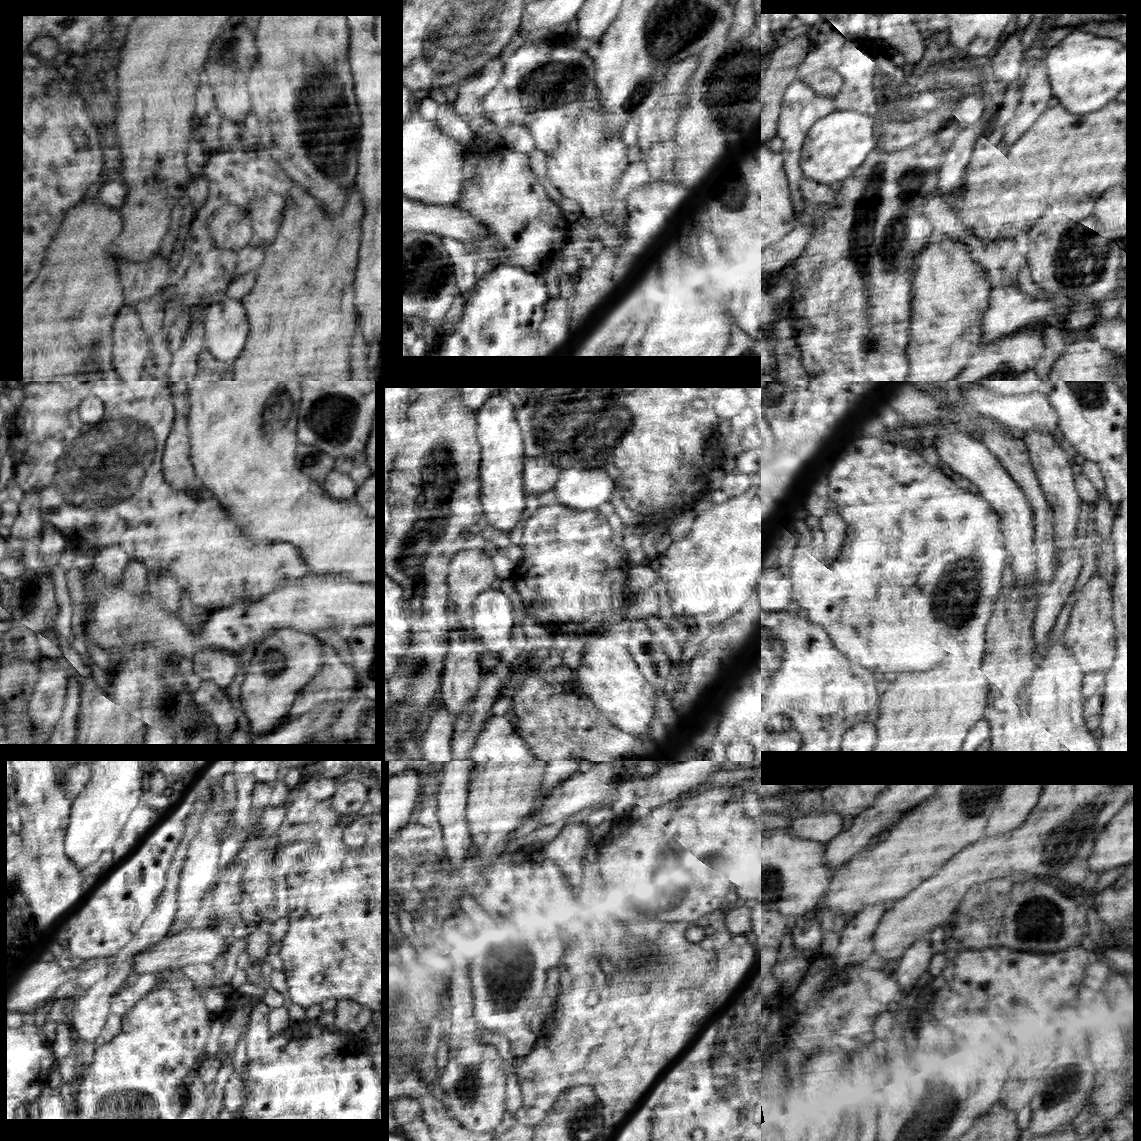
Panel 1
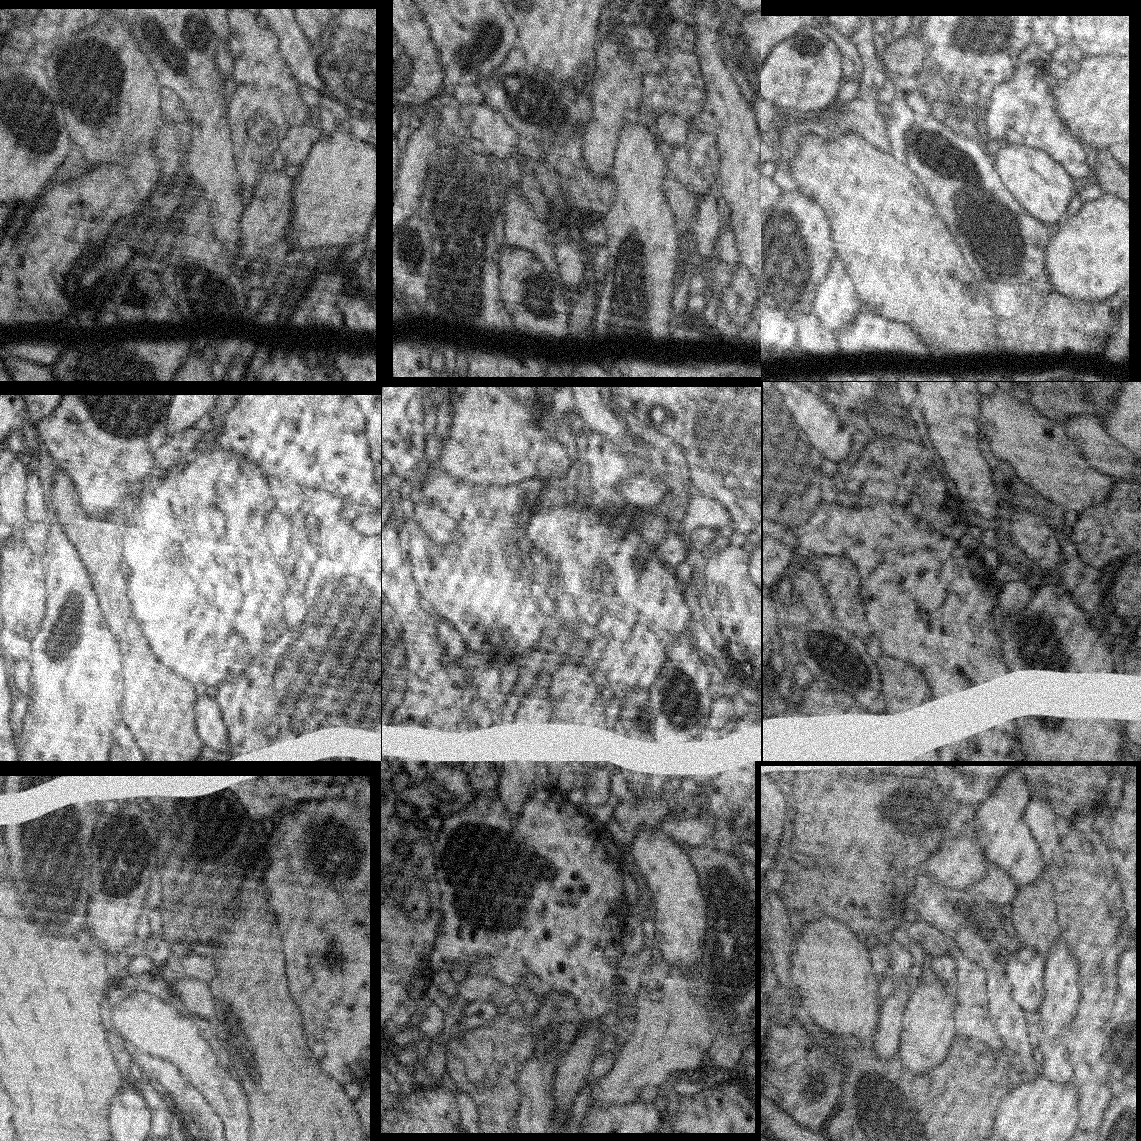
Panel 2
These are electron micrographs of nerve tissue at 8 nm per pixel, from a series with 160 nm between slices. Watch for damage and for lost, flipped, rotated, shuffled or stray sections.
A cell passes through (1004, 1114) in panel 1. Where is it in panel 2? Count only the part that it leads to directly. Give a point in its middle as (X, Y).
(908, 701)

